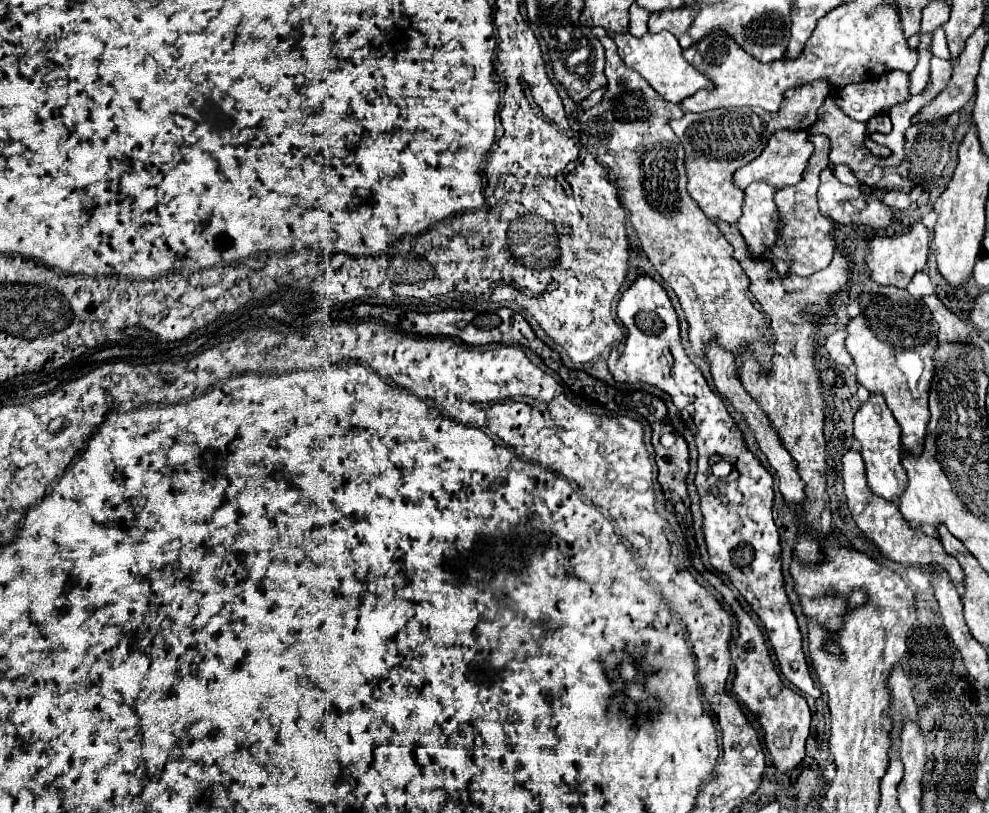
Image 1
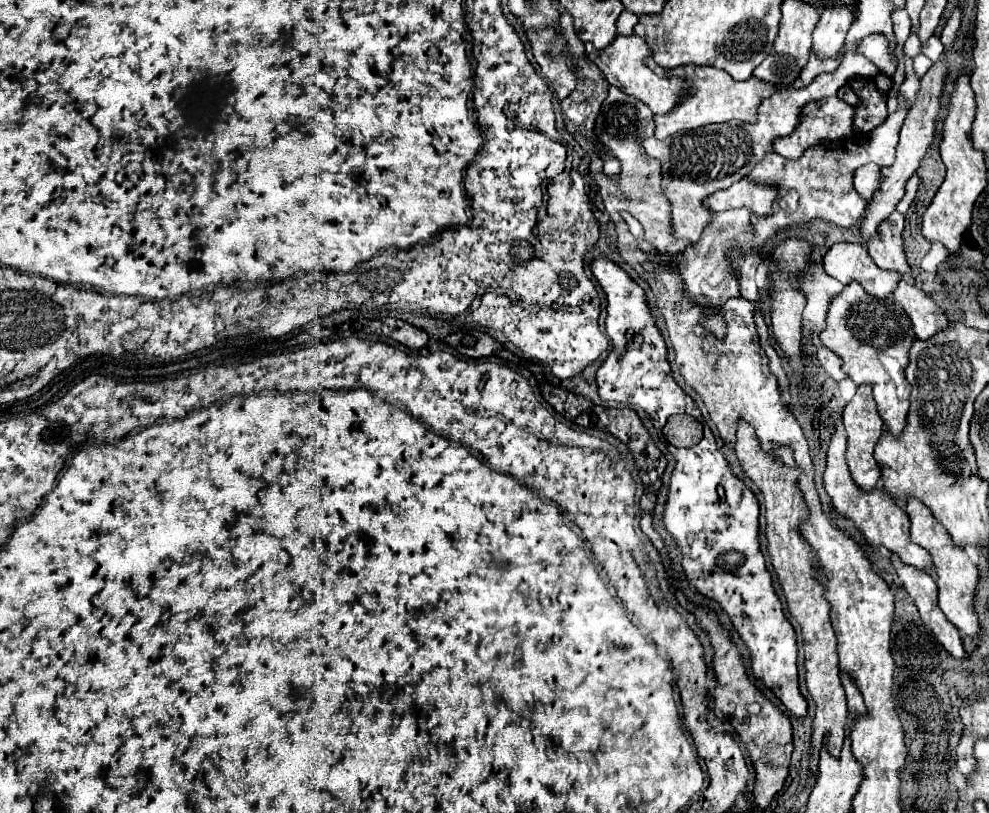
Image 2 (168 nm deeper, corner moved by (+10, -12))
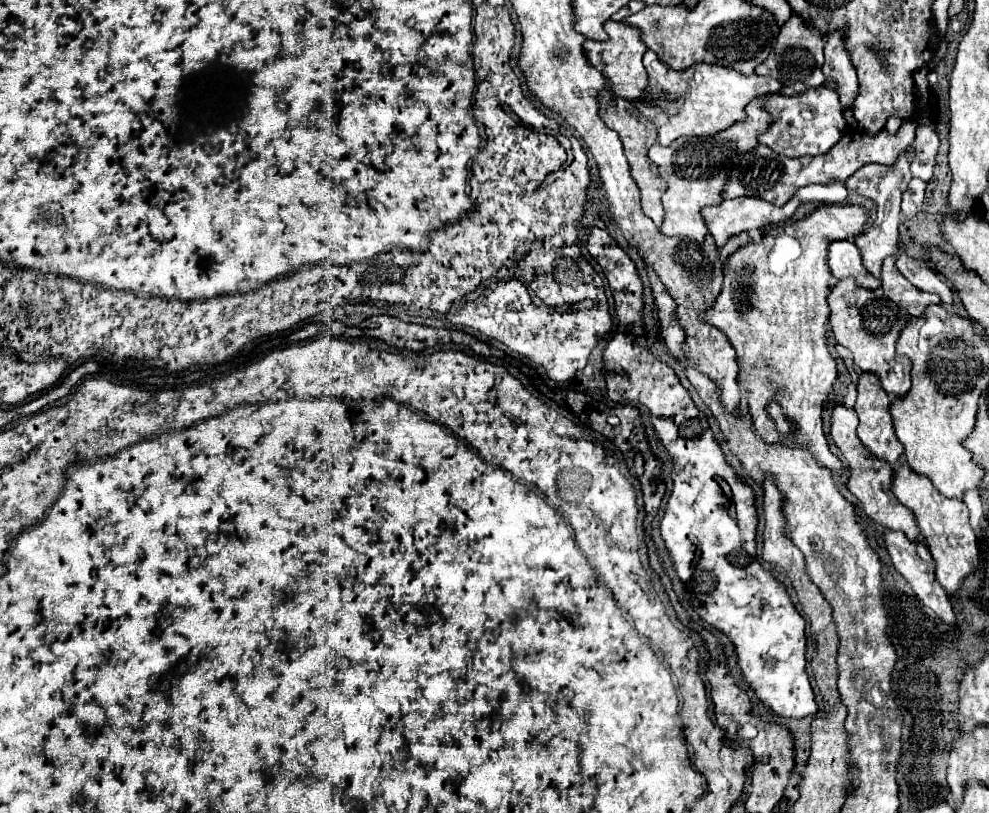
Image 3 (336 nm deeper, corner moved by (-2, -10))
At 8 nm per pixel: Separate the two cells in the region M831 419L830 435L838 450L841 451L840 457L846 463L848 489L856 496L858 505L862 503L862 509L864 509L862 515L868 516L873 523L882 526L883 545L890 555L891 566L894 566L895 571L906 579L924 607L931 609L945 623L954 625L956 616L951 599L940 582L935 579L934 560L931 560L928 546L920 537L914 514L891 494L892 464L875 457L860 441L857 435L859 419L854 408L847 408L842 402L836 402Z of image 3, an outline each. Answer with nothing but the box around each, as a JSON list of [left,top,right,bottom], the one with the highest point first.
[[830,402,921,540],[882,528,956,625]]

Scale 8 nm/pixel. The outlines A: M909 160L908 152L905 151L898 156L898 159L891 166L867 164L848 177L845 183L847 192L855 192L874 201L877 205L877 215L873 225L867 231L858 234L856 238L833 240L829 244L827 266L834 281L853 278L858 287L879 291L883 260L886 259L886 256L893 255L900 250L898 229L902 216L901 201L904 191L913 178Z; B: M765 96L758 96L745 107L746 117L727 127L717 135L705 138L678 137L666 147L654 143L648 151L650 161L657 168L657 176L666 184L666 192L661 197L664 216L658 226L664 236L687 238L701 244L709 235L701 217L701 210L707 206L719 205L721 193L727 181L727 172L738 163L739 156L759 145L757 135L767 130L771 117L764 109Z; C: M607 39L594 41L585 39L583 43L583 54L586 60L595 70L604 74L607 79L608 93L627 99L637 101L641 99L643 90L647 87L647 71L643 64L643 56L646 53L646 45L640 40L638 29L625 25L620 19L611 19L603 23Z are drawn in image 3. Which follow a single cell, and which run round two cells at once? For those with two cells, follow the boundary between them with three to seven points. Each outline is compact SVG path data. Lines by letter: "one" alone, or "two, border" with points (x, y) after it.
A: two, border (852, 239), (852, 242), (858, 249), (864, 268), (879, 279)
B: one
C: one

